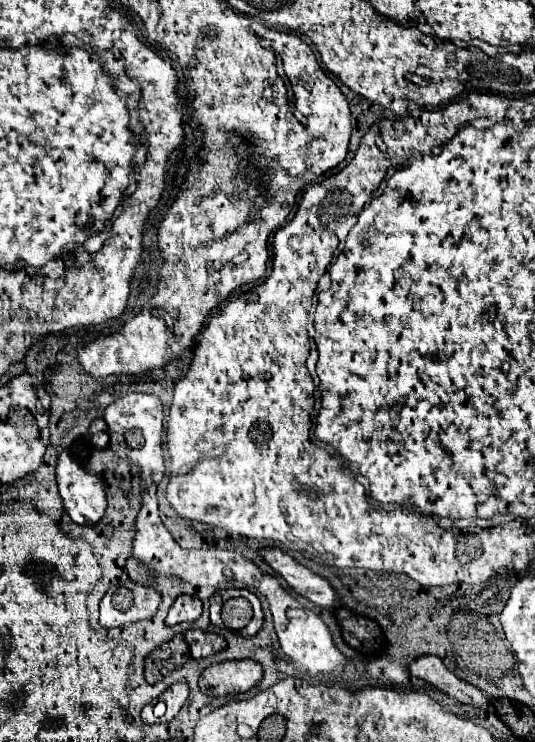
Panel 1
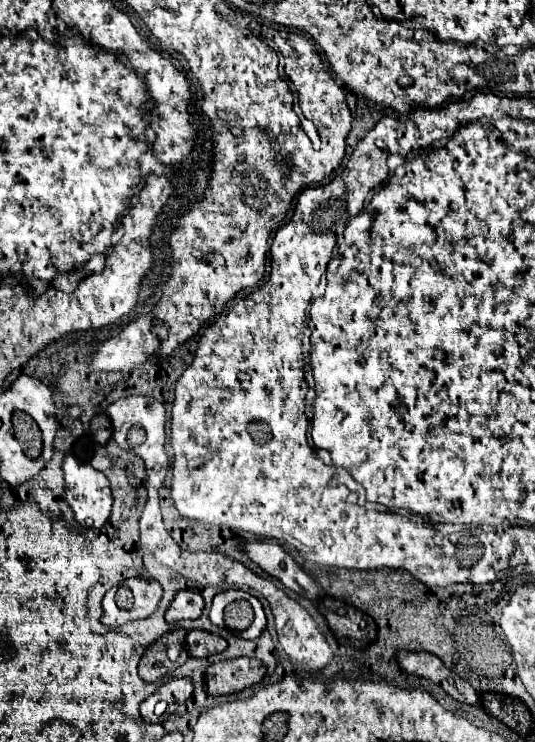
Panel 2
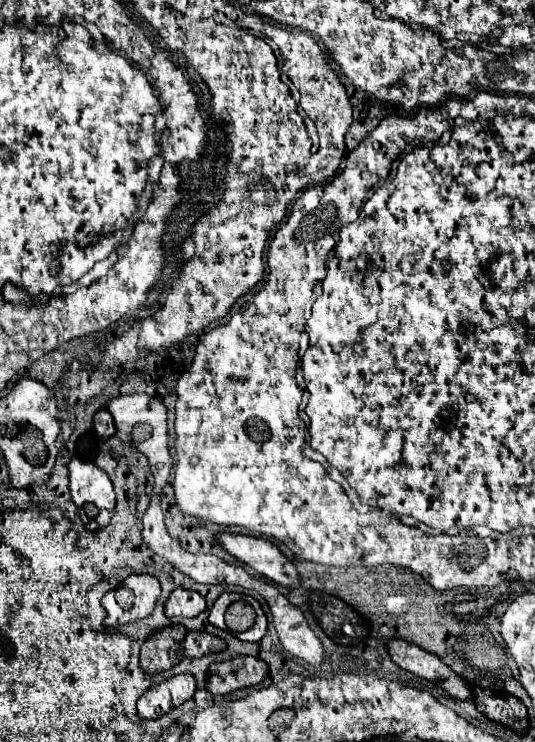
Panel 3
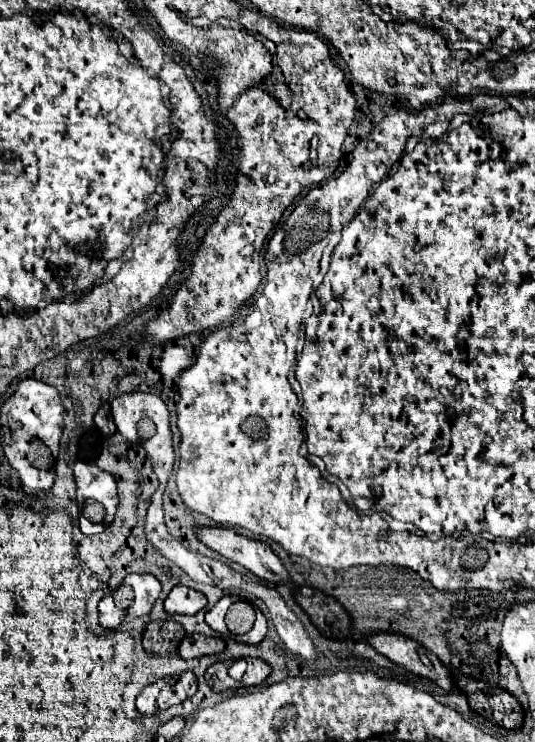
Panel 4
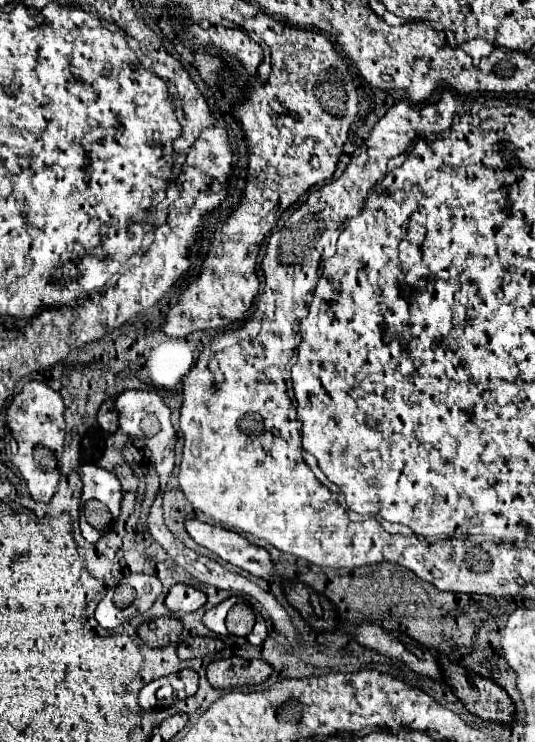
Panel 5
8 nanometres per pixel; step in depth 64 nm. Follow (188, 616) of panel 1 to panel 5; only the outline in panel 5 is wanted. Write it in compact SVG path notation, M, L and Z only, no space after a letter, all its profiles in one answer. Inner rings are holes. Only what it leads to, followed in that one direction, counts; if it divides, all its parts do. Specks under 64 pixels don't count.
M174 584L166 594L166 606L172 612L196 612L204 604L206 604L206 594L188 584Z

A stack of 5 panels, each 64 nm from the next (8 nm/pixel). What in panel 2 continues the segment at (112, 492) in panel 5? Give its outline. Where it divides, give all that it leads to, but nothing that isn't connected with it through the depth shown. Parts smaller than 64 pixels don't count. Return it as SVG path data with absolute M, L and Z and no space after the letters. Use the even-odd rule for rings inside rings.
M66 456L62 468L66 480L66 498L76 512L76 518L90 518L94 528L100 528L112 510L108 478L90 464L80 464L74 456Z

